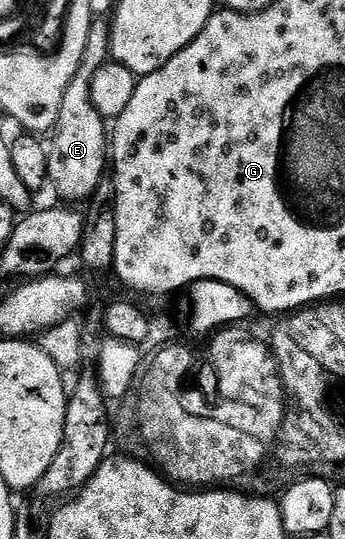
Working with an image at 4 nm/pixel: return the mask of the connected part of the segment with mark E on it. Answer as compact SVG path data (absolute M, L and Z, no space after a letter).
M94 20L91 35L87 35L87 51L83 51L83 63L75 73L75 79L71 79L67 95L63 95L63 107L59 107L56 132L52 134L53 145L51 141L49 149L49 179L52 188L57 188L58 195L65 203L84 202L92 197L95 187L99 187L107 173L107 121L99 115L99 111L95 111L95 103L91 99L91 79L95 79L95 71L99 71L99 67L110 60L110 32L108 20Z

